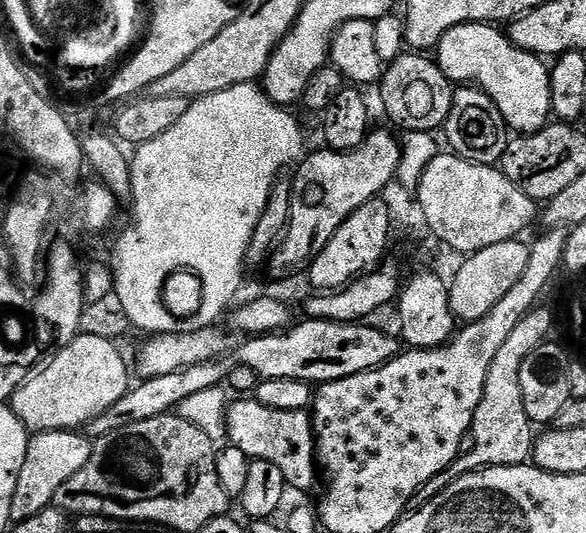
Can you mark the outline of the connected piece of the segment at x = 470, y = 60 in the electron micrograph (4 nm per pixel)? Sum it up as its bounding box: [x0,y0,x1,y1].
[436,23,553,135]

